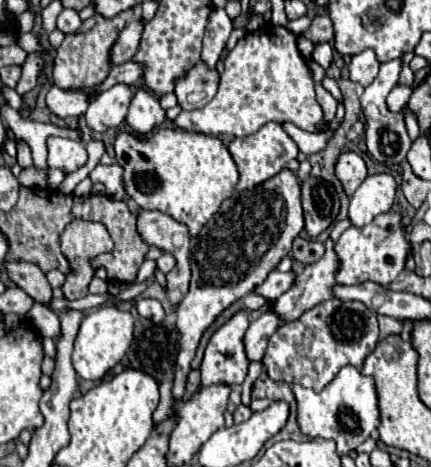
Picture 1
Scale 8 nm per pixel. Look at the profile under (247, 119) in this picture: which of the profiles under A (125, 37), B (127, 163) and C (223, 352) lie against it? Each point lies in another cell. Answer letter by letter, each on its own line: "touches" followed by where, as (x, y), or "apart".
A: apart
B: touches (195, 132)
C: apart

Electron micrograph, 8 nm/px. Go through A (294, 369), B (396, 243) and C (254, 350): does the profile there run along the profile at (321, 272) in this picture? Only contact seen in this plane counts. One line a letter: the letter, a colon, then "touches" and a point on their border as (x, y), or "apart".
A: touches (308, 309)
B: touches (340, 262)
C: touches (279, 314)

